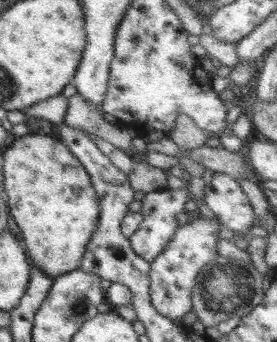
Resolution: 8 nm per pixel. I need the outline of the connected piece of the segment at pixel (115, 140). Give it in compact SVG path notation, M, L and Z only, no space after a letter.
M79 92L67 98L67 101L68 108L63 120L64 123L68 126L86 129L135 158L139 155L138 151L132 147L130 138L124 138L122 127L110 125L106 121L104 115L102 115L100 104L88 102L85 96L82 96Z

